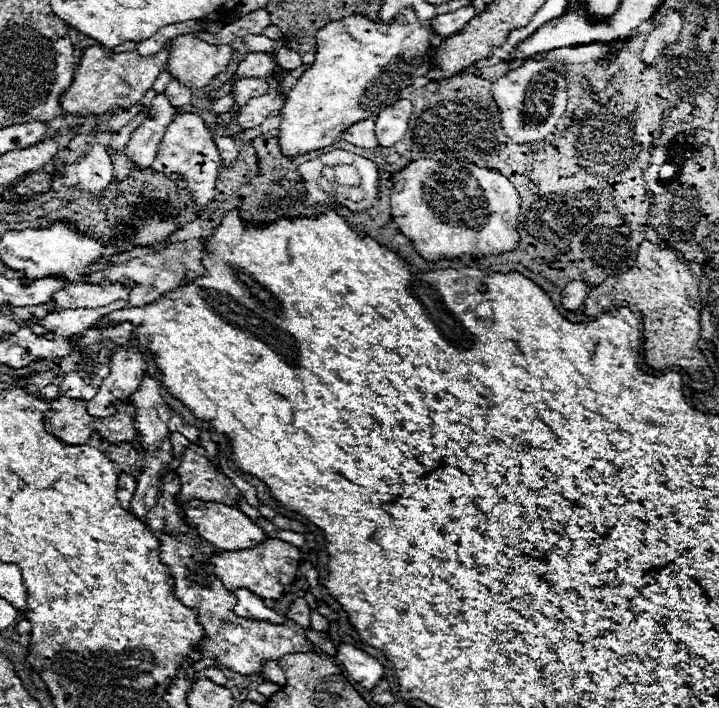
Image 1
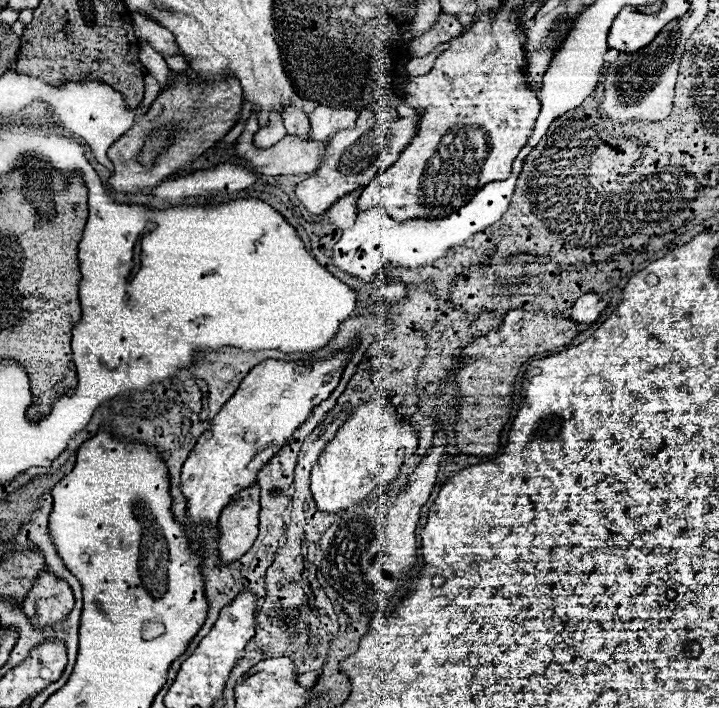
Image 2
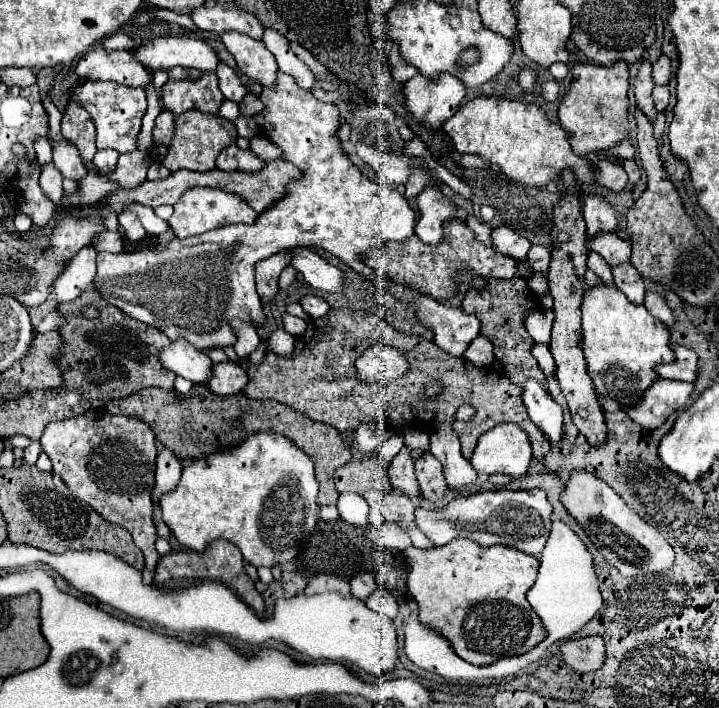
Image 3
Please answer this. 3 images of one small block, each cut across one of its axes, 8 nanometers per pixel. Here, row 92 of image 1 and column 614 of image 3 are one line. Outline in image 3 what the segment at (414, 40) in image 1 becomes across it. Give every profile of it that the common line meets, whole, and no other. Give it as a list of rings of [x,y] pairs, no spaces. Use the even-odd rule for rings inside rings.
[[[606,284],[584,286],[580,332],[580,348],[596,392],[614,398],[622,406],[638,402],[642,390],[658,380],[654,372],[656,364],[674,362],[668,328],[654,318],[644,304],[632,304],[620,290]]]

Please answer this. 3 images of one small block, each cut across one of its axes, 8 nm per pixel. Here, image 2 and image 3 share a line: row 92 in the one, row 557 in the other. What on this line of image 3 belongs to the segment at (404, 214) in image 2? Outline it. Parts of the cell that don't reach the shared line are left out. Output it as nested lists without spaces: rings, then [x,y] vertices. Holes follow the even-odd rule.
[[[452,540],[442,548],[408,548],[404,556],[410,564],[408,592],[418,602],[420,622],[452,644],[454,652],[470,664],[484,666],[506,656],[516,656],[532,650],[546,638],[546,628],[526,600],[526,592],[536,580],[538,558],[522,554],[510,546],[478,546],[470,540]]]

